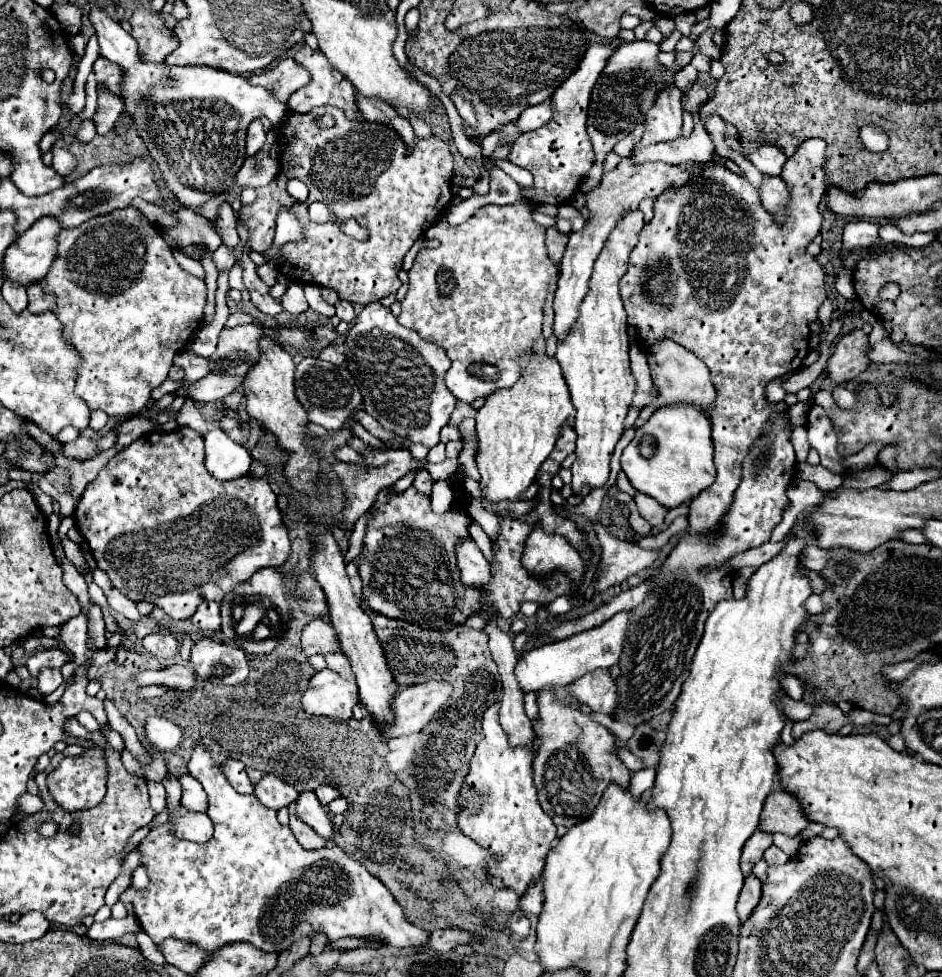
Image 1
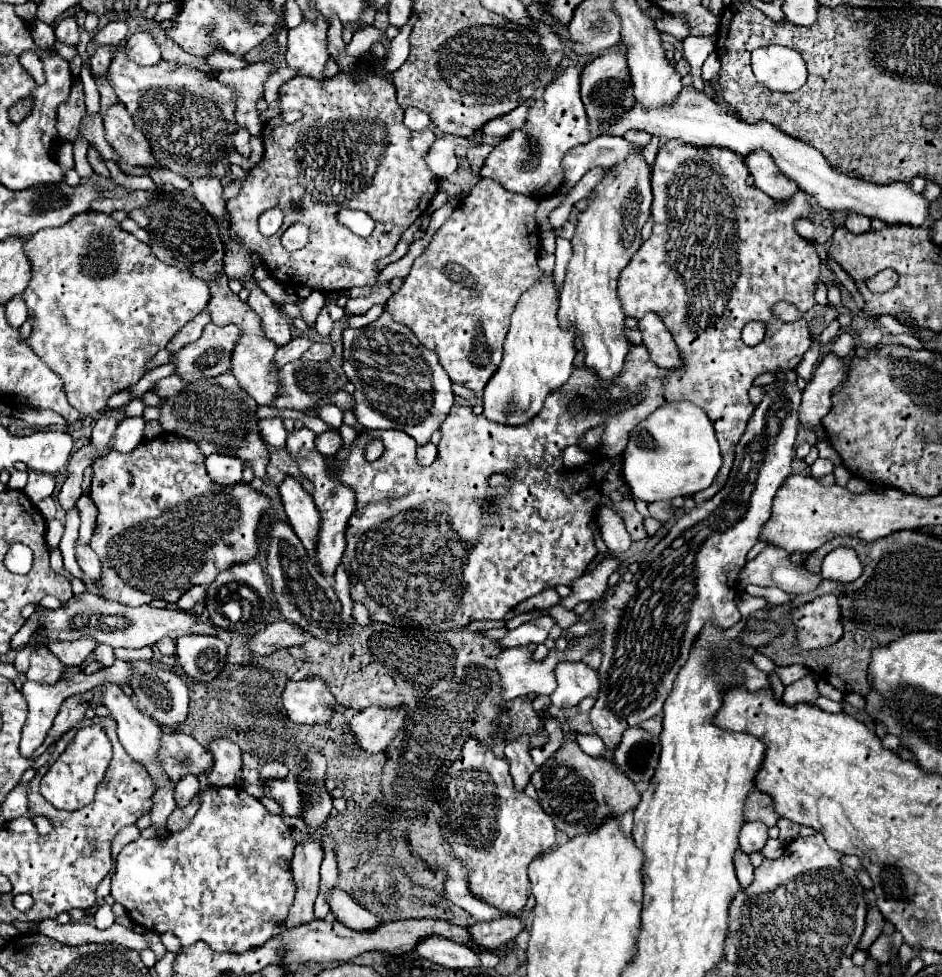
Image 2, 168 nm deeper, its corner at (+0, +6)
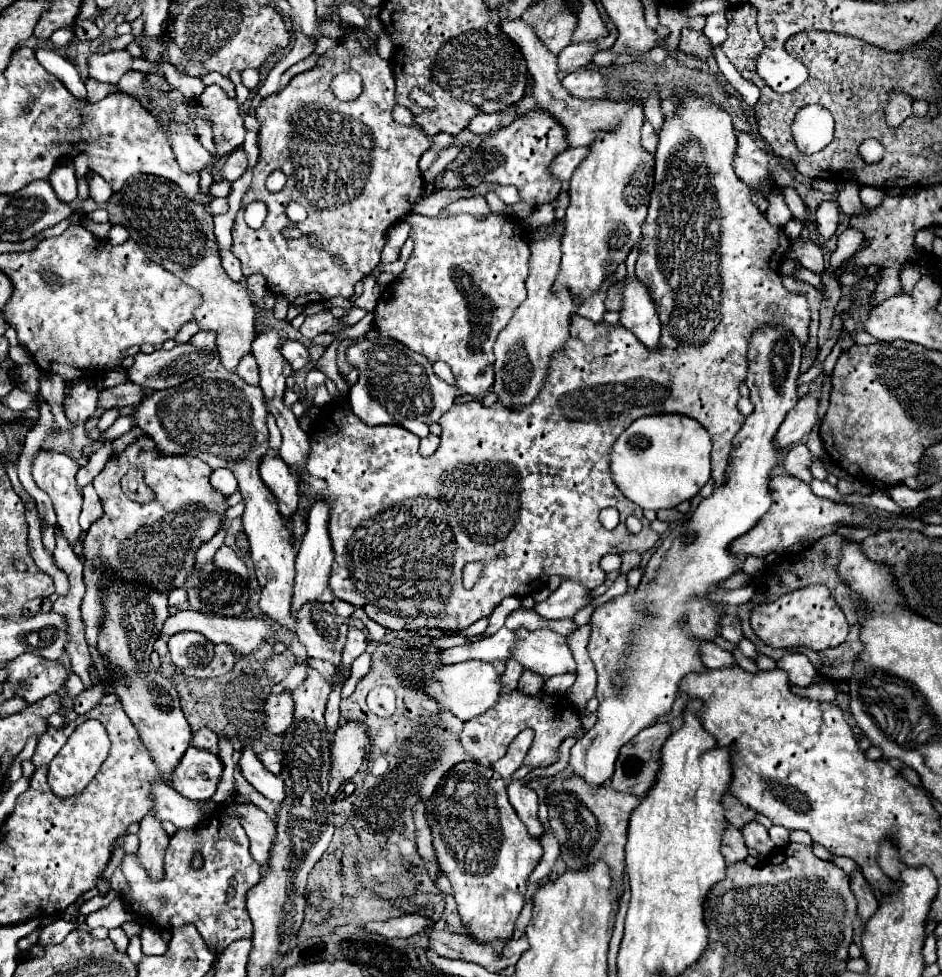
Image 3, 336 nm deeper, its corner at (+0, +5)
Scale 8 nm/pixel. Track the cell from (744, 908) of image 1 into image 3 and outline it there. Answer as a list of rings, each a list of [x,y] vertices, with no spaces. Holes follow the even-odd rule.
[[[727,825],[725,833],[723,833],[723,845],[721,845],[721,853],[725,857],[725,861],[729,865],[733,863],[741,863],[747,857],[747,847],[743,843],[743,835],[735,825]]]

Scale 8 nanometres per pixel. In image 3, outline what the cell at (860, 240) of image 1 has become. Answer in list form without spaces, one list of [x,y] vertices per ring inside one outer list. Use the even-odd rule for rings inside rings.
[[[847,183],[845,189],[837,195],[837,203],[847,217],[855,217],[855,215],[863,213],[863,203],[859,199],[859,185]]]

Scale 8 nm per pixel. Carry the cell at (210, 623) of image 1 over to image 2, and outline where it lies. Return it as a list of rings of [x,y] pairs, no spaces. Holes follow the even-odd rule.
[[[193,586],[193,588],[189,588],[189,590],[175,602],[175,608],[191,612],[193,606],[195,606],[197,602],[203,602],[203,600],[205,600],[205,586]]]

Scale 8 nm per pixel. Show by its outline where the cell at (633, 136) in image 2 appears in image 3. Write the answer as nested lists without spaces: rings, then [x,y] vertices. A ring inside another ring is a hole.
[[[645,121],[641,127],[641,145],[649,153],[653,153],[657,149],[657,135],[653,133],[653,127],[649,121]]]

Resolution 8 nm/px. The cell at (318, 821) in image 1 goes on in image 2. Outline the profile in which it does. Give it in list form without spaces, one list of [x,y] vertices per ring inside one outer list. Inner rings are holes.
[[[267,780],[267,788],[273,796],[273,800],[283,808],[285,816],[301,816],[301,796],[299,788],[291,780]]]

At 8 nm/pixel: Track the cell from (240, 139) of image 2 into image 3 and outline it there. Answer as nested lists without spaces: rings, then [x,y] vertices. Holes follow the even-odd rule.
[[[243,147],[231,151],[231,155],[227,157],[223,169],[221,169],[221,177],[227,179],[227,181],[237,181],[241,177],[241,173],[245,171],[247,167],[247,153],[243,151]]]

